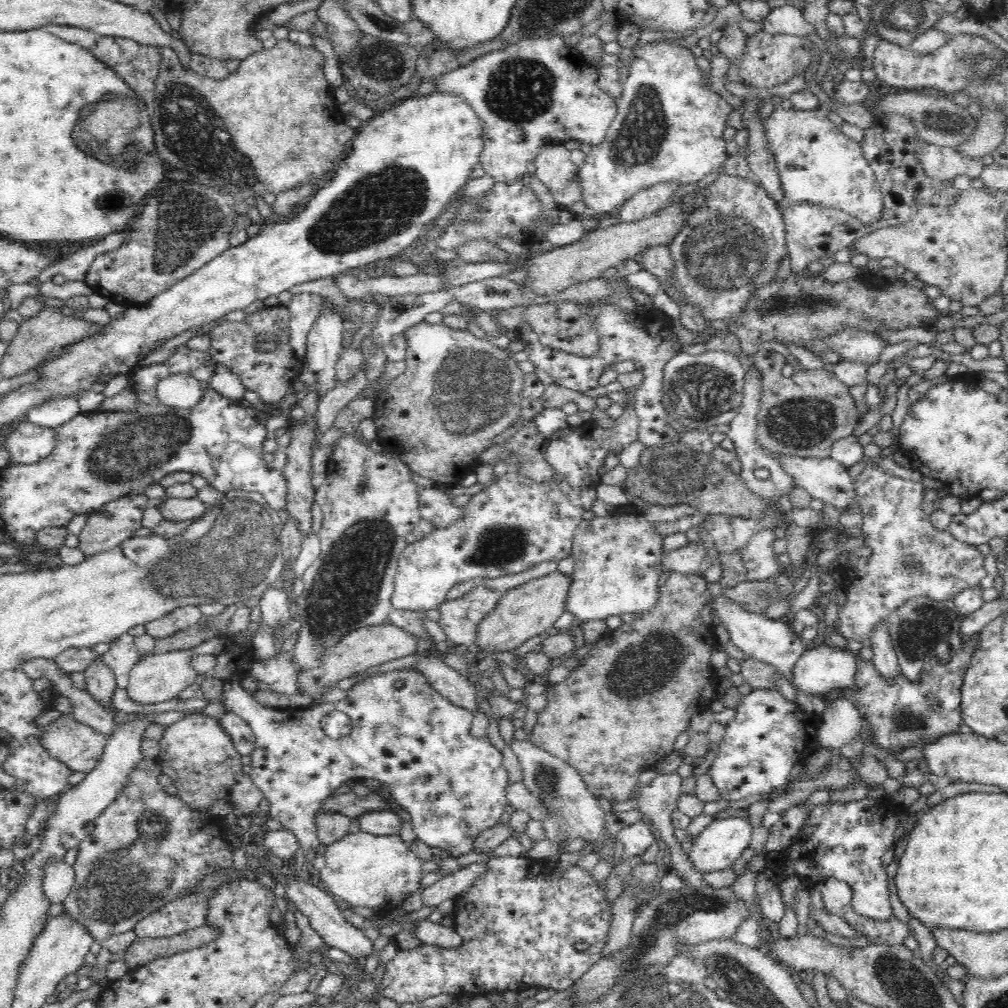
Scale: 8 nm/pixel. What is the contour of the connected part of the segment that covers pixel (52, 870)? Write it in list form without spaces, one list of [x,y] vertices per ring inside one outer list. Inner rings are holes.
[[[63,860],[52,862],[46,868],[46,882],[43,884],[47,900],[53,904],[62,903],[76,884],[76,871]]]

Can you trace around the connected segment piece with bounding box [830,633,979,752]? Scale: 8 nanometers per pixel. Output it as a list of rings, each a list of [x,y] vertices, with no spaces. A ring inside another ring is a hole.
[[[965,634],[962,637],[961,650],[954,654],[952,660],[941,662],[938,657],[924,666],[917,681],[910,681],[902,673],[896,678],[884,678],[875,668],[874,661],[860,662],[856,672],[855,684],[858,688],[833,690],[830,702],[837,699],[848,699],[854,703],[861,719],[870,724],[872,736],[868,728],[859,732],[866,744],[876,742],[880,748],[890,752],[900,752],[902,748],[924,749],[930,742],[938,742],[946,735],[958,733],[960,724],[964,724],[961,689],[967,669],[971,667],[972,656],[979,648],[979,634]]]

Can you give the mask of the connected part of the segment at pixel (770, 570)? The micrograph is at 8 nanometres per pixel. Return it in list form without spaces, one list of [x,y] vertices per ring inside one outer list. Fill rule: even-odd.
[[[764,528],[740,549],[748,581],[768,580],[770,576],[783,572],[778,555],[772,550],[776,539],[772,528]]]

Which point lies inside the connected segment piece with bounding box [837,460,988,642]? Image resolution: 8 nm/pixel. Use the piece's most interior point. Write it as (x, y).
(910, 557)

